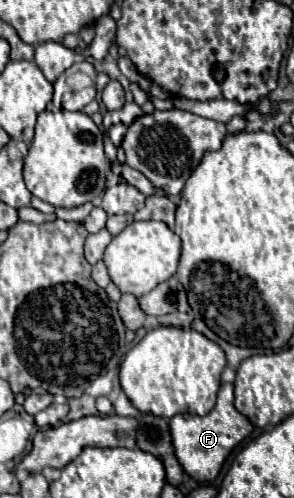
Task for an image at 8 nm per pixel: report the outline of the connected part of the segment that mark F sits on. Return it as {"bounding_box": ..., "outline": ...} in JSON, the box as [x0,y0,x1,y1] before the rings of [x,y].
{"bounding_box":[170,383,252,481],"outline":[[[222,383],[218,391],[218,401],[214,409],[206,417],[180,413],[170,419],[170,431],[172,431],[172,445],[176,451],[176,457],[180,459],[180,465],[184,471],[194,477],[196,481],[212,481],[220,473],[220,467],[228,453],[252,433],[252,423],[248,417],[236,411],[234,407],[234,385]]]}

